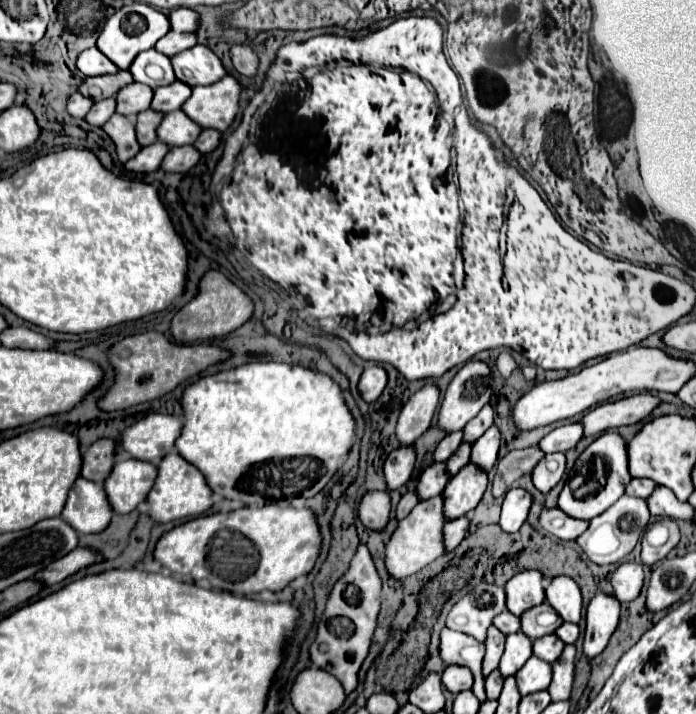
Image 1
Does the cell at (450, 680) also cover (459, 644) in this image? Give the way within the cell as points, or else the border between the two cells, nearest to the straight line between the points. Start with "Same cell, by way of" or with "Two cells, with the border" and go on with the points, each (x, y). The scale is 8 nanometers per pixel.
Two cells, with the border (445, 666), (458, 665), (469, 668), (472, 671), (474, 677), (474, 685), (472, 686), (471, 691)

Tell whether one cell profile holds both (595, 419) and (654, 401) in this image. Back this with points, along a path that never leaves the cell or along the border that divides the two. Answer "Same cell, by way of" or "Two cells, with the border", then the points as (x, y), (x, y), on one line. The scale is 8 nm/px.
Same cell, by way of (624, 411)

